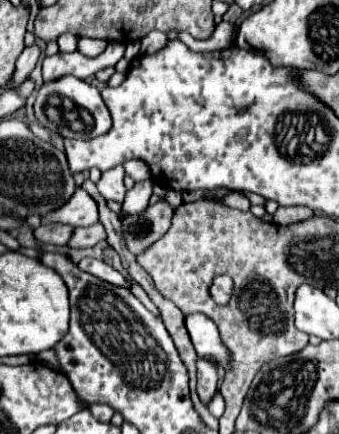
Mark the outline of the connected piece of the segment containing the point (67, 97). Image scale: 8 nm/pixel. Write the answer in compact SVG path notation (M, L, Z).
M73 75L59 77L55 81L43 83L37 91L37 99L33 103L33 111L37 121L49 129L53 135L61 137L97 137L109 131L111 117L109 111L97 91L97 87L89 85L83 79L77 79Z

